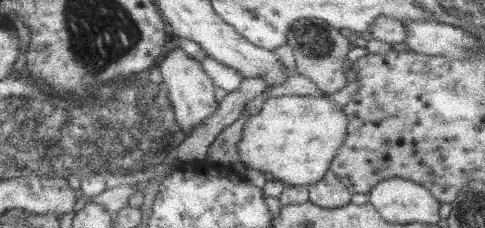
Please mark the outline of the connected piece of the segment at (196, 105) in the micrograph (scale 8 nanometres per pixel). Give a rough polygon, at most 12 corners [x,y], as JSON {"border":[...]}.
{"border":[[181,48],[158,65],[189,135],[218,109],[213,80]]}

